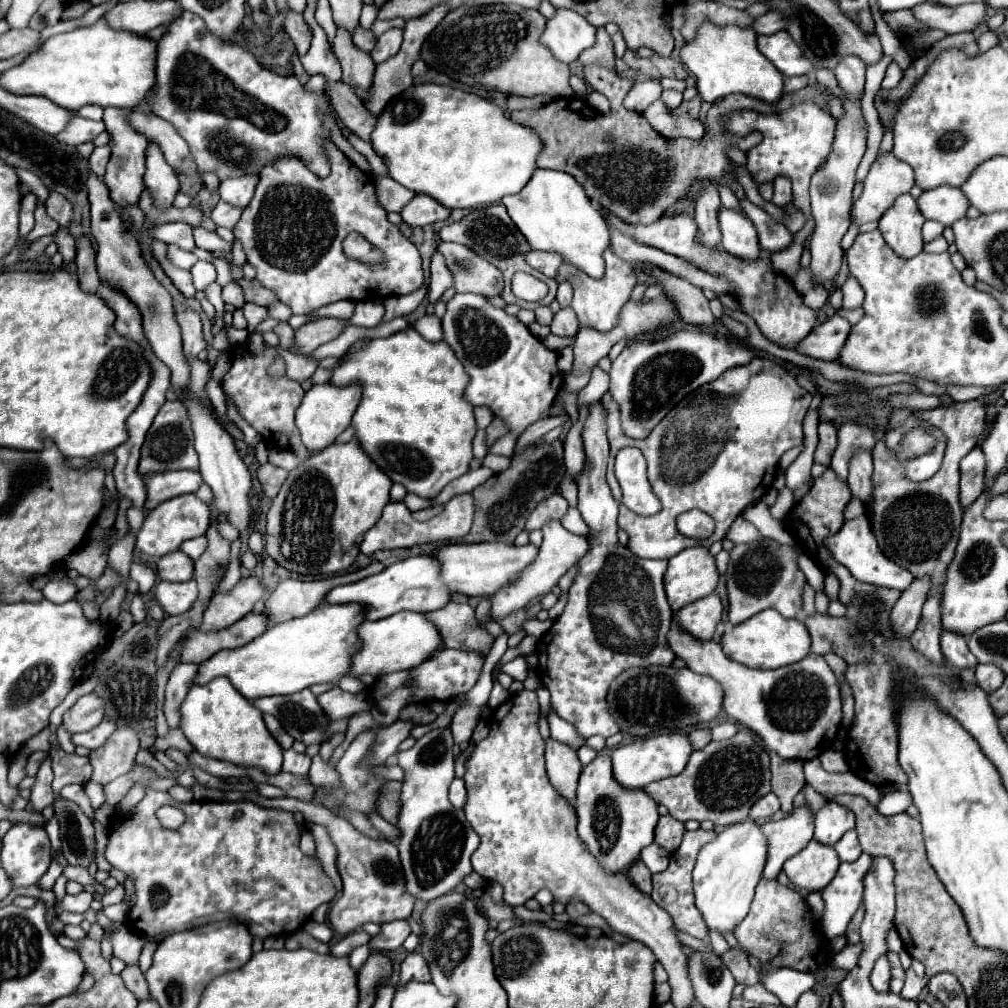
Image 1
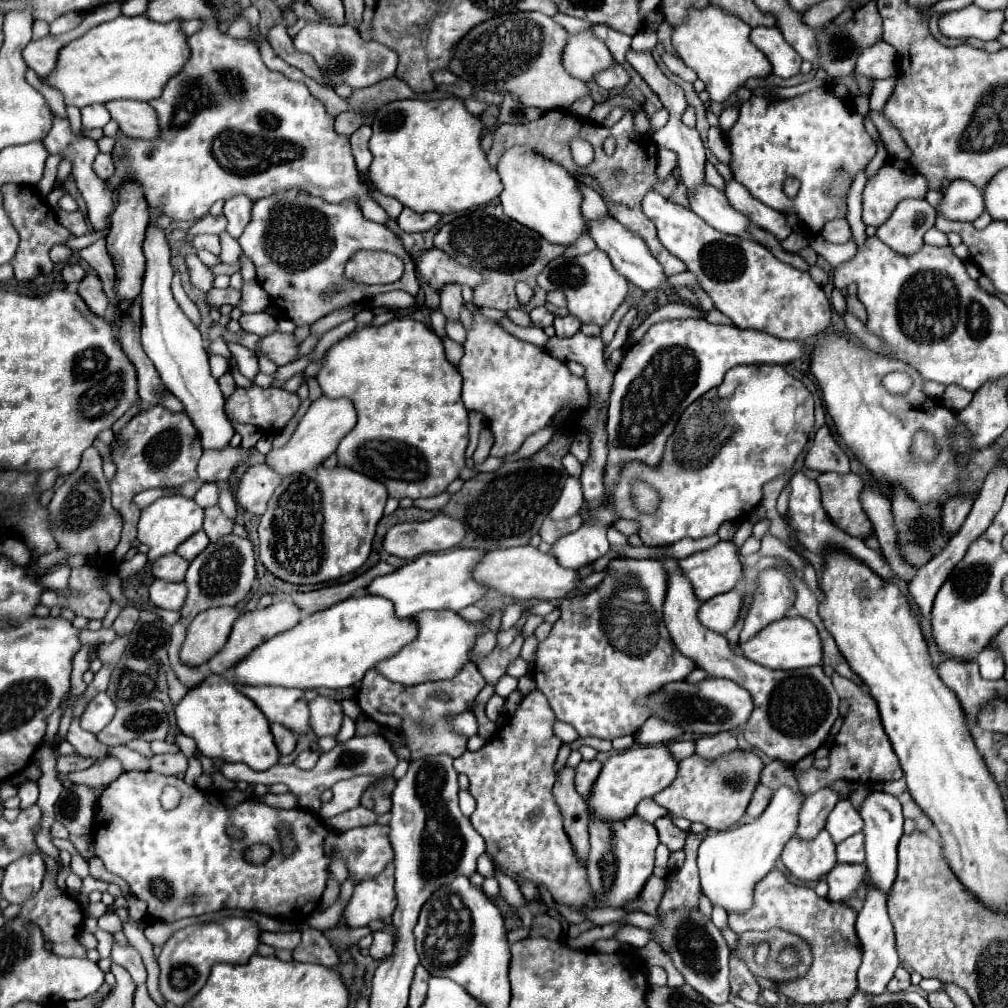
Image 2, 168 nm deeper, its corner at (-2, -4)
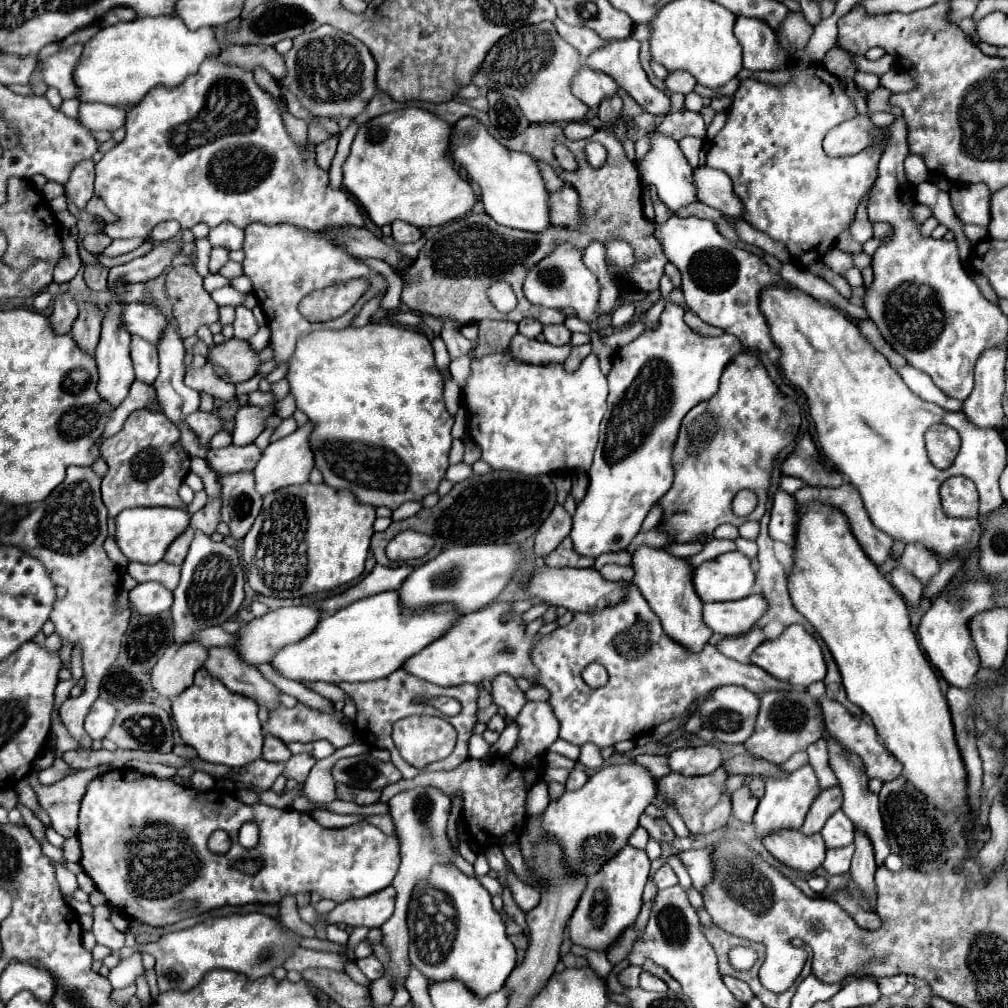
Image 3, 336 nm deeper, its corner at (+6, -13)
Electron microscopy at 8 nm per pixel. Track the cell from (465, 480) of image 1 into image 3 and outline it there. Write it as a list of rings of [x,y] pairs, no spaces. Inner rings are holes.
[[[405,502],[401,508],[397,508],[395,512],[393,512],[393,520],[403,520],[403,518],[409,518],[409,516],[415,516],[419,510],[423,508],[423,504],[421,502]]]

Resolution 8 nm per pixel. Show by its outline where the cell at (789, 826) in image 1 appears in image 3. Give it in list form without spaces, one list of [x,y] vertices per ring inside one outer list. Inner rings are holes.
[[[835,786],[835,788],[821,790],[817,800],[811,804],[811,808],[809,808],[807,816],[805,816],[805,824],[801,826],[801,832],[805,832],[805,836],[821,832],[827,818],[841,808],[841,802],[843,802],[841,788]]]

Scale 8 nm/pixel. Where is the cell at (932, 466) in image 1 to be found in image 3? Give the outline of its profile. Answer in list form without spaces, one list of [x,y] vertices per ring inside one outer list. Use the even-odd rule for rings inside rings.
[[[767,288],[761,294],[761,312],[781,350],[785,378],[807,396],[823,454],[859,490],[873,524],[891,538],[925,544],[939,560],[947,560],[955,552],[967,558],[979,542],[979,522],[947,516],[941,508],[939,486],[951,476],[965,476],[977,486],[979,512],[997,510],[1003,504],[999,476],[1005,470],[1007,454],[1001,434],[977,428],[963,412],[943,410],[913,394],[887,358],[837,308],[797,288],[789,292]],[[933,424],[947,424],[961,436],[961,450],[947,470],[935,468],[925,452],[923,434]]]

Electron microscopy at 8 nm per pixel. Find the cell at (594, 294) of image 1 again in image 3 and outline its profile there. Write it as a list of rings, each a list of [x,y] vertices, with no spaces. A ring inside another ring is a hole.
[[[563,244],[555,248],[547,258],[543,258],[537,266],[533,266],[525,278],[523,284],[523,294],[531,304],[573,304],[573,306],[547,306],[547,308],[573,308],[575,316],[581,318],[583,322],[591,324],[595,322],[601,312],[599,312],[599,296],[601,296],[601,286],[597,276],[583,264],[581,260],[583,250],[577,250],[569,244]]]

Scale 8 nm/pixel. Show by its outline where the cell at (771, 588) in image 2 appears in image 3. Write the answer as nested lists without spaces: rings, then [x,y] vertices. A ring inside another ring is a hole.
[[[751,628],[745,634],[739,636],[731,636],[731,638],[723,638],[717,644],[717,650],[737,662],[749,662],[751,652],[765,640],[765,632],[761,628]]]

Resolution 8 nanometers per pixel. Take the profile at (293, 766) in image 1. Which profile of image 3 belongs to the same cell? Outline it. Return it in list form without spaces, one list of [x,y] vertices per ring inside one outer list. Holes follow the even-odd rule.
[[[297,754],[297,756],[291,756],[285,764],[285,770],[283,770],[283,776],[285,778],[291,778],[299,784],[303,784],[311,772],[315,764],[315,758],[311,754]]]

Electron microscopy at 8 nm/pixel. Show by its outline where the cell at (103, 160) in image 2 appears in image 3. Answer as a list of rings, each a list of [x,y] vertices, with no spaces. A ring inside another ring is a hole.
[[[83,160],[73,170],[69,182],[65,184],[65,194],[77,204],[77,208],[85,208],[93,196],[93,180],[95,180],[95,162]]]

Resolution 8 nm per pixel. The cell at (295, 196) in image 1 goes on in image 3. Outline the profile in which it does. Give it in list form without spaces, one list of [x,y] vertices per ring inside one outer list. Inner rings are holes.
[[[249,224],[245,228],[245,240],[243,240],[243,274],[253,282],[253,292],[255,298],[259,300],[265,318],[271,328],[271,344],[275,346],[275,356],[279,362],[285,362],[293,356],[295,346],[299,336],[315,332],[315,330],[343,330],[349,326],[351,318],[359,314],[365,302],[369,302],[373,296],[385,294],[389,284],[383,274],[371,270],[367,264],[359,262],[359,258],[345,254],[345,248],[333,240],[333,232],[343,226],[329,226],[321,232],[309,232],[307,228],[293,228],[287,224]],[[351,278],[367,278],[371,282],[369,290],[365,296],[357,300],[357,304],[347,310],[343,316],[331,320],[329,324],[309,324],[299,312],[297,304],[301,302],[303,296],[307,296],[313,290],[333,286],[335,282],[341,280],[351,280]]]

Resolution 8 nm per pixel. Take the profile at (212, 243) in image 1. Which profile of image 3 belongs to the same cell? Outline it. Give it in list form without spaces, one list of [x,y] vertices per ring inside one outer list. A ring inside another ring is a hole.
[[[211,248],[211,260],[209,260],[209,270],[215,274],[225,262],[229,260],[225,248]]]

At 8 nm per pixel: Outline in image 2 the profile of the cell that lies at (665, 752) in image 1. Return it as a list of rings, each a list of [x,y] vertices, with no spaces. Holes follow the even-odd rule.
[[[643,745],[643,747],[631,747],[619,753],[613,753],[605,763],[595,779],[589,797],[585,799],[589,813],[597,821],[623,821],[635,813],[635,807],[639,801],[653,797],[677,775],[677,761],[671,757],[669,749],[665,745]]]

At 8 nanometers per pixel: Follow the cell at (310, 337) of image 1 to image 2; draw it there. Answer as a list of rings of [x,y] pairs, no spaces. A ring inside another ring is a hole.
[[[273,333],[273,335],[261,337],[261,341],[257,343],[257,353],[267,355],[275,365],[287,365],[287,363],[295,361],[297,347],[299,345],[295,343],[293,335]]]

